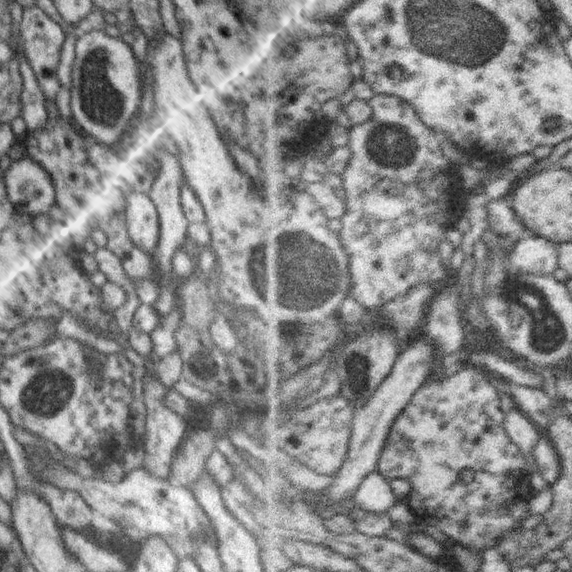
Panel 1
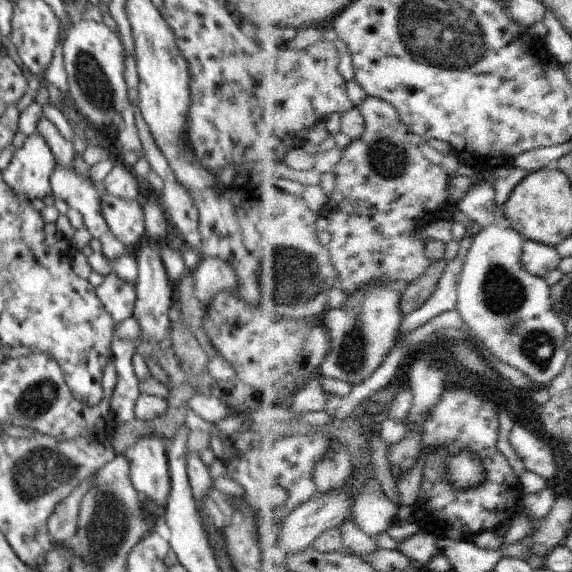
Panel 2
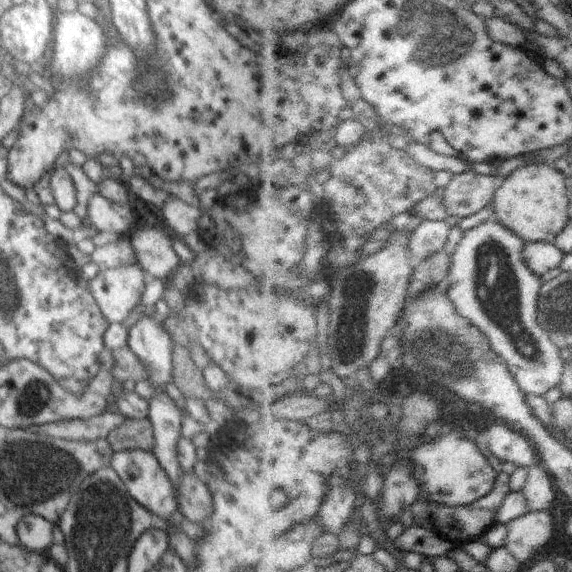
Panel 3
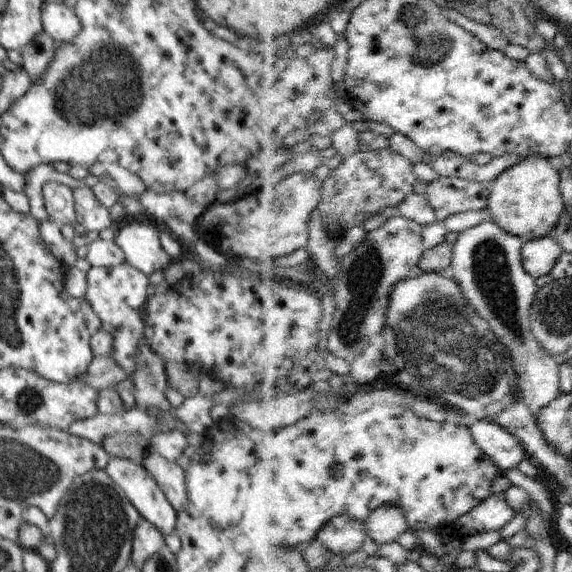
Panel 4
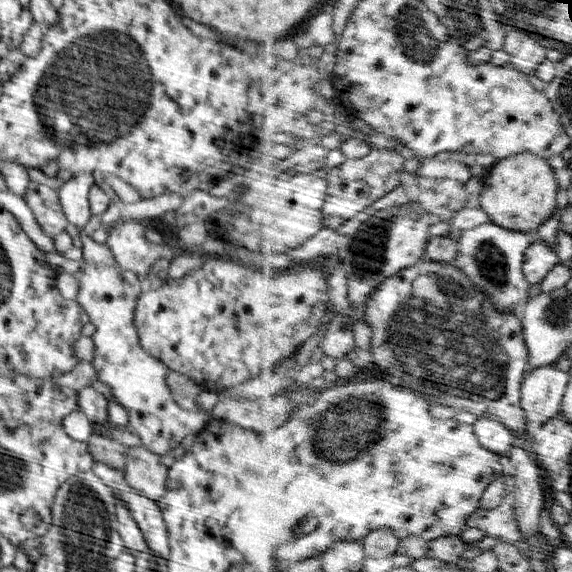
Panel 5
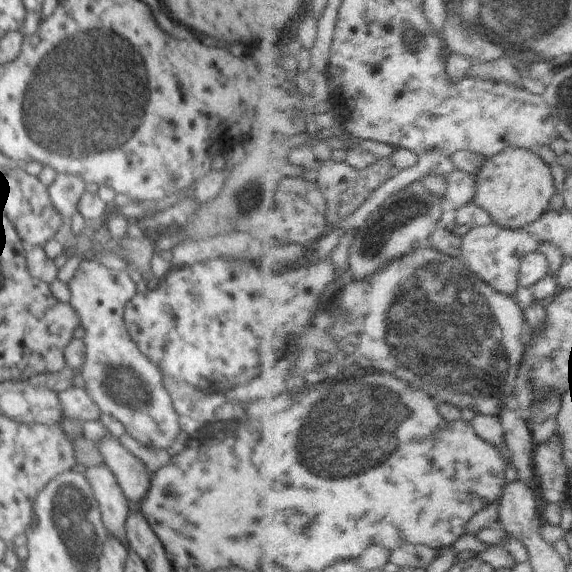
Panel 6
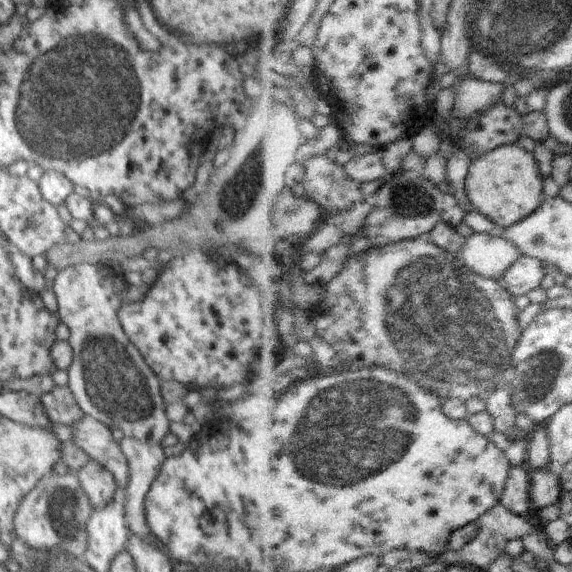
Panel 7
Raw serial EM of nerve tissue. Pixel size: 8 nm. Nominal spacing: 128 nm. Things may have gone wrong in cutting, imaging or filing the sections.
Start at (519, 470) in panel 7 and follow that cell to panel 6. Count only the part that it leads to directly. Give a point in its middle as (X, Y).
(519, 512)

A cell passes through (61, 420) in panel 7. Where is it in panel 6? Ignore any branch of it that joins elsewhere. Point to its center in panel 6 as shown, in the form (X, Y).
(77, 405)

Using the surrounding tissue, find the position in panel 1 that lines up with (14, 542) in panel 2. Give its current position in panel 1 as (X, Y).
(18, 538)

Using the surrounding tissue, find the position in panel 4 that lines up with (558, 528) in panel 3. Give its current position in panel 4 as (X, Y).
(558, 528)

